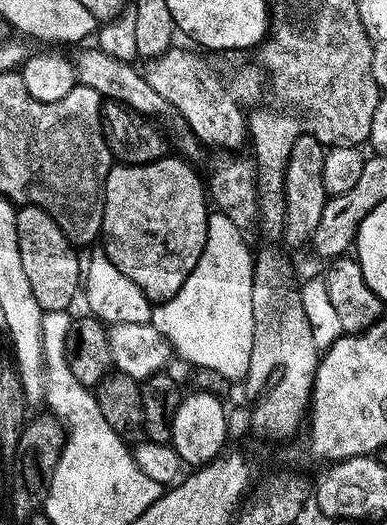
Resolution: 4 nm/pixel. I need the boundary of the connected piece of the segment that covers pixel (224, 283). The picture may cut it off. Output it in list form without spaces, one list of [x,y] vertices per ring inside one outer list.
[[[212,213],[207,250],[203,250],[203,258],[195,266],[189,283],[175,298],[156,305],[153,310],[152,325],[178,357],[193,364],[194,369],[215,370],[230,382],[241,382],[248,377],[257,331],[253,313],[255,256],[252,251],[249,253],[245,238],[246,233],[237,229],[223,213]]]

